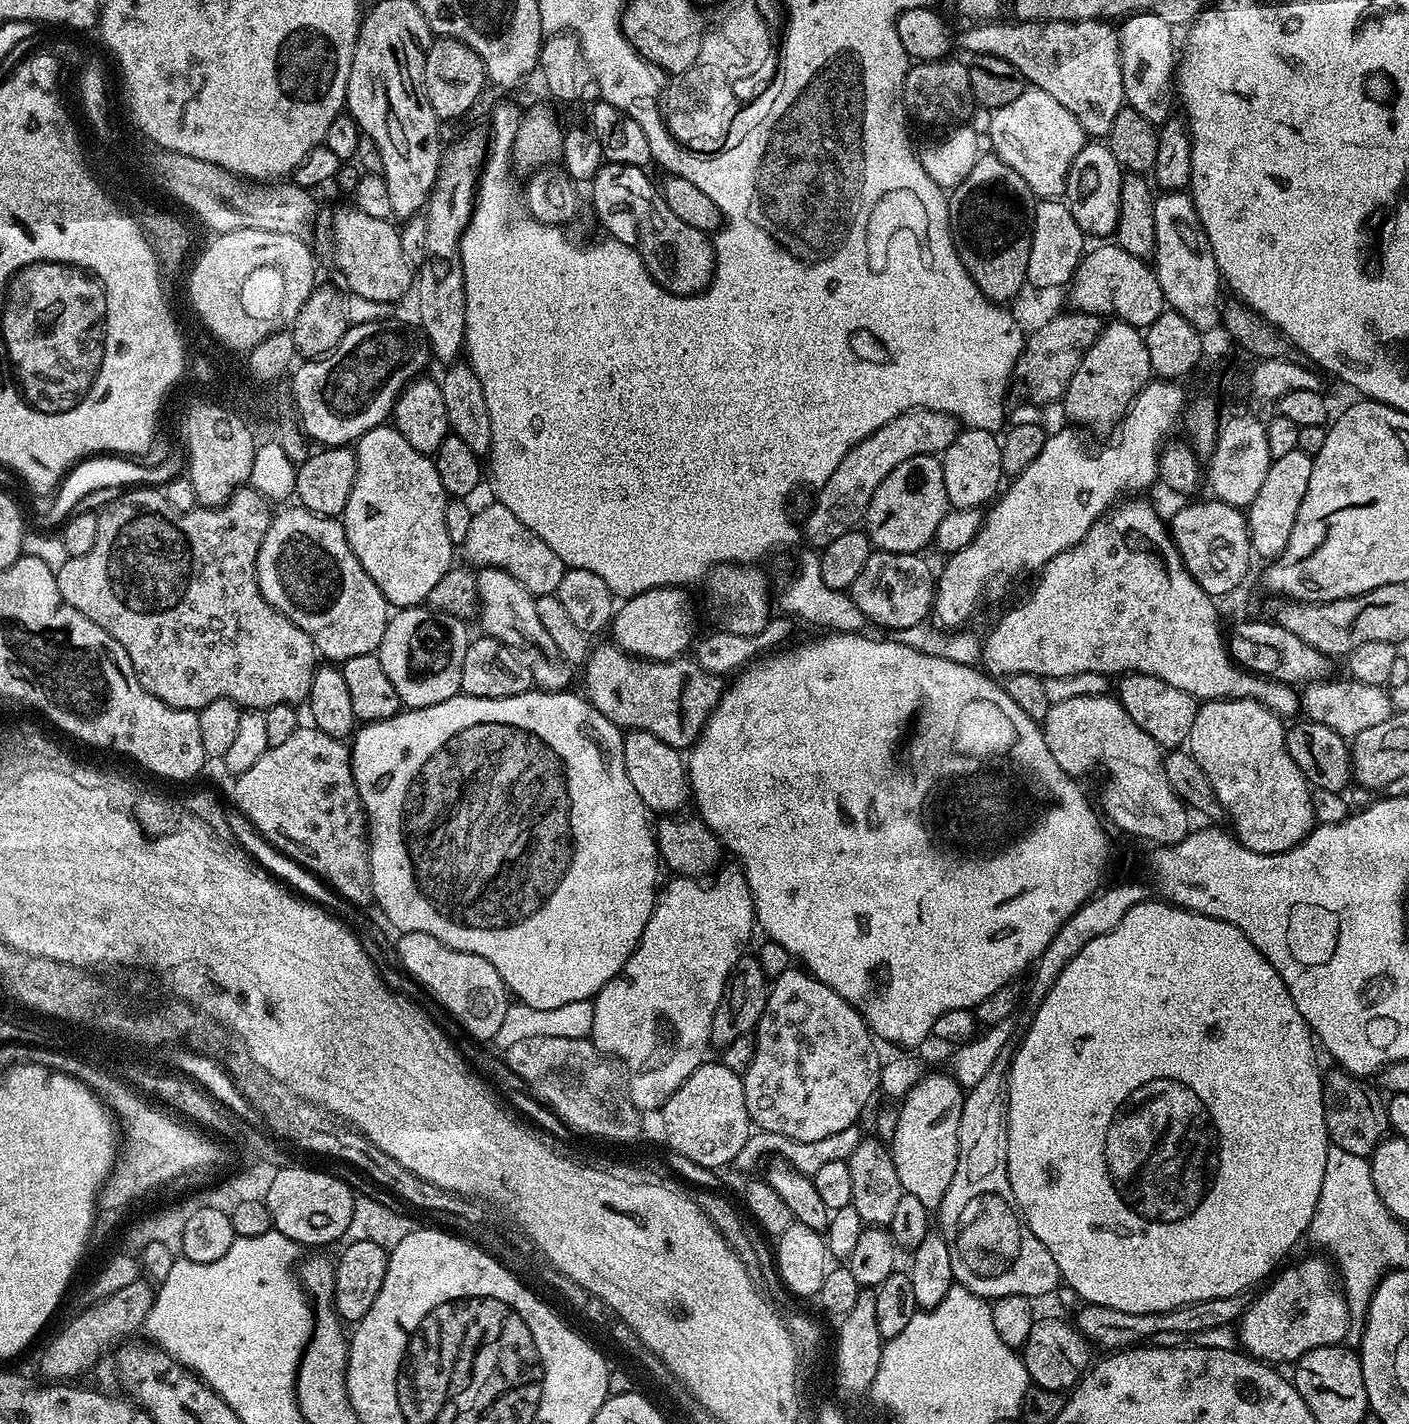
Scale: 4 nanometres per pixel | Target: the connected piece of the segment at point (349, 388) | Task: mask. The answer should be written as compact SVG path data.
M388 320L352 324L342 342L323 357L326 379L318 386L318 394L324 412L330 412L340 420L354 420L360 414L372 412L378 421L374 422L374 428L381 427L391 417L400 391L430 364L427 343L419 335L411 336L392 324Z

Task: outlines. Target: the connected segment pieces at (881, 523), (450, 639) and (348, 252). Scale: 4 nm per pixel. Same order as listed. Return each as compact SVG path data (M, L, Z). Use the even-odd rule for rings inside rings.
M935 455L915 456L914 458L906 458L906 462L894 466L894 470L890 470L890 474L886 478L882 478L878 490L874 490L870 504L864 512L862 528L868 533L868 539L872 541L873 549L882 552L920 554L925 551L923 548L927 544L931 545L935 541L938 522L942 522L942 518L949 510L946 478L942 474L941 461Z
M427 606L401 608L388 617L378 655L405 709L425 708L461 695L462 661L470 643L463 619Z
M355 205L340 207L332 218L336 264L353 295L397 303L414 284L414 270L402 258L399 229L389 219L368 216Z

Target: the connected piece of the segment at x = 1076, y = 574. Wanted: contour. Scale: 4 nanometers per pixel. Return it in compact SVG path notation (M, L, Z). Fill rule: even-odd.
M1127 500L1109 508L1073 548L1066 549L1044 565L1044 577L1037 582L1028 600L1010 609L993 626L988 641L983 641L983 671L993 678L1007 678L1019 672L1045 678L1094 672L1104 676L1111 672L1141 672L1162 678L1162 682L1170 682L1170 686L1178 686L1178 690L1186 690L1189 698L1197 696L1200 702L1259 700L1281 718L1299 713L1302 700L1293 685L1278 684L1253 674L1232 659L1225 633L1220 633L1217 601L1207 596L1186 570L1165 517L1163 520L1148 500Z

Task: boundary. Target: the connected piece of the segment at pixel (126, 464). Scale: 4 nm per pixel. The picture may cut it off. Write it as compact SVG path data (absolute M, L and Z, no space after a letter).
M183 453L172 454L164 460L152 465L138 464L130 458L118 454L97 454L80 461L61 481L56 490L54 504L48 516L49 520L59 525L68 518L80 505L84 498L94 492L102 492L112 488L130 488L133 486L162 486L172 479L179 477L183 471L186 458Z

